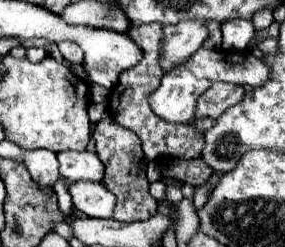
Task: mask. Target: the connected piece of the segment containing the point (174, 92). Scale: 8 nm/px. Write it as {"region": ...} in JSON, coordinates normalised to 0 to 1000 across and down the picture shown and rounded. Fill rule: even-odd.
{"region":[[[698,198],[684,206],[656,255],[642,255],[628,279],[607,279],[572,304],[565,344],[516,393],[530,441],[544,466],[558,466],[572,490],[593,498],[663,498],[684,482],[691,441],[691,393],[726,368],[726,352],[754,328],[782,336],[825,336],[825,344],[874,344],[874,352],[916,352],[944,320],[944,271],[923,239],[895,231],[881,206],[853,215],[796,215],[775,198]]]}

